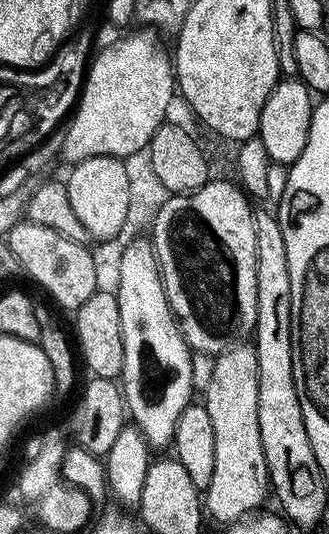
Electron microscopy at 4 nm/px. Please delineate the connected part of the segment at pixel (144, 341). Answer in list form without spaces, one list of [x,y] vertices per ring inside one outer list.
[[[151,243],[128,244],[124,253],[119,253],[118,261],[119,284],[114,291],[120,311],[124,354],[118,380],[122,385],[126,412],[153,449],[168,448],[173,443],[179,416],[194,400],[194,352],[184,341],[164,289],[166,280],[155,247]]]

